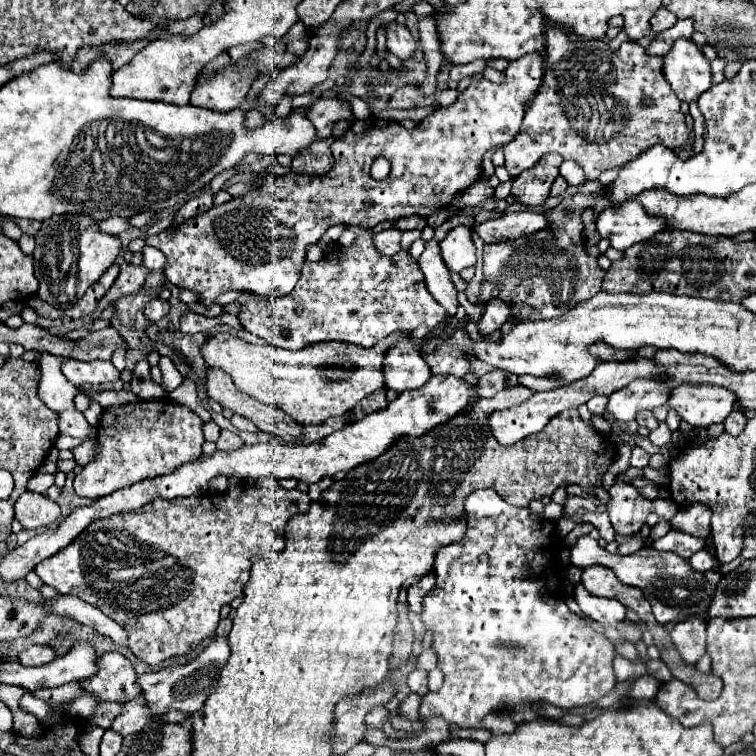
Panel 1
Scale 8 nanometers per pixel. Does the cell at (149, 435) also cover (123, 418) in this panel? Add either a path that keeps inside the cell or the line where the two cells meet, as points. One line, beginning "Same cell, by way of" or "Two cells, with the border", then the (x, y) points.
Same cell, by way of (134, 428)

